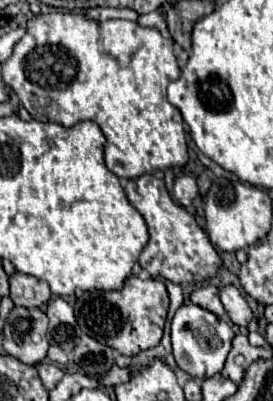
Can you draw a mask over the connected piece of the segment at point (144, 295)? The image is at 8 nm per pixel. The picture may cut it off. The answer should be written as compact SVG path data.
M128 277L122 291L106 293L76 293L74 315L80 329L92 339L116 349L122 355L138 355L150 347L156 347L162 339L162 329L168 313L168 293L164 283L156 279L142 281L140 277Z

